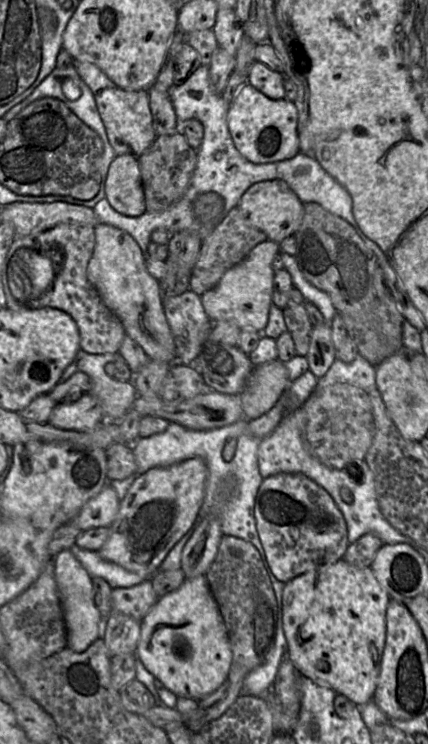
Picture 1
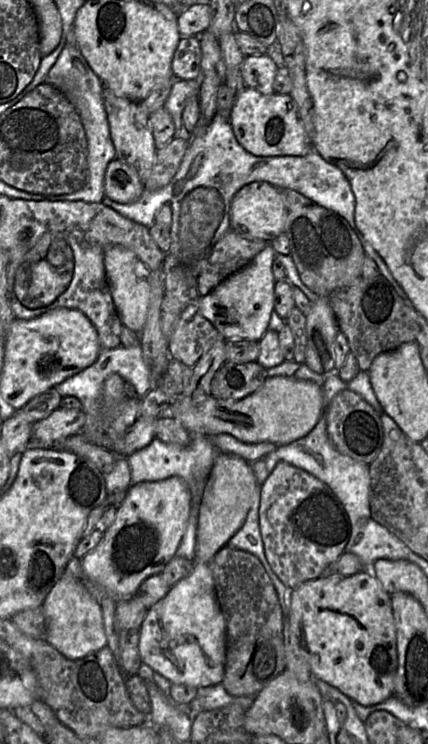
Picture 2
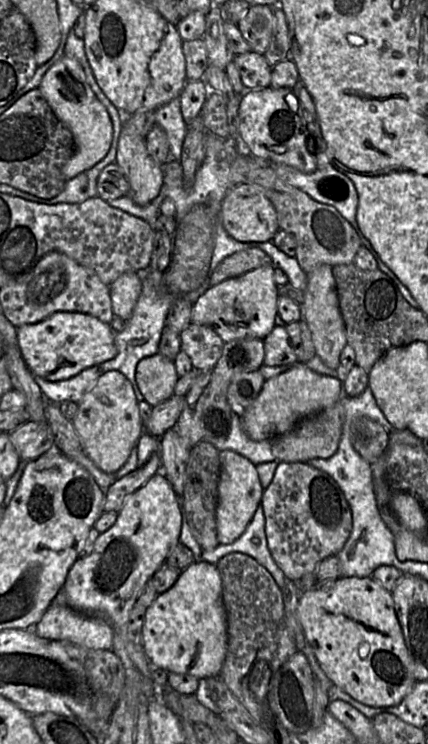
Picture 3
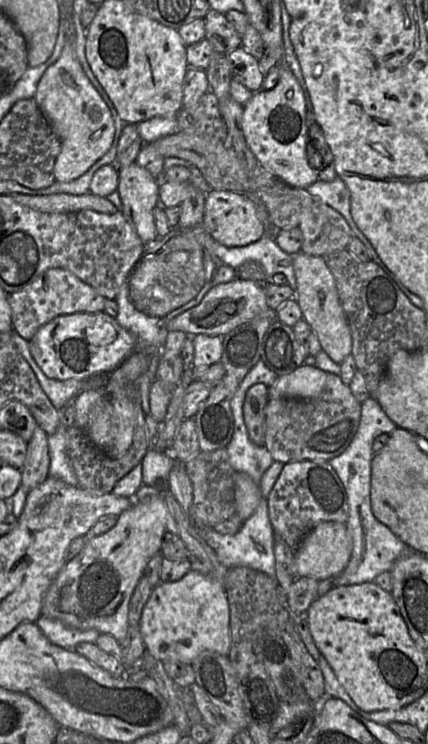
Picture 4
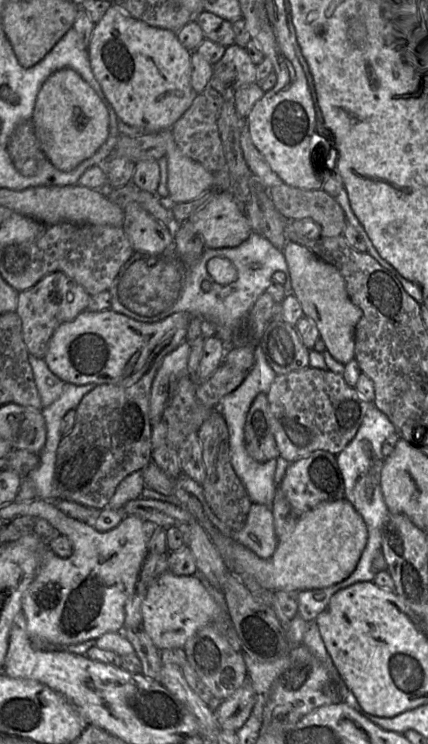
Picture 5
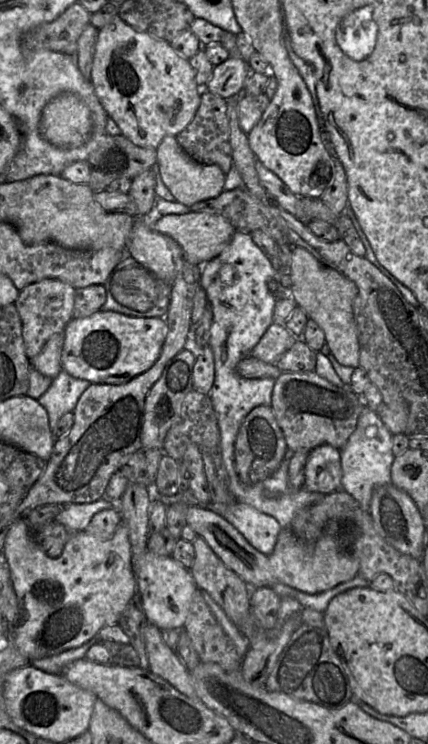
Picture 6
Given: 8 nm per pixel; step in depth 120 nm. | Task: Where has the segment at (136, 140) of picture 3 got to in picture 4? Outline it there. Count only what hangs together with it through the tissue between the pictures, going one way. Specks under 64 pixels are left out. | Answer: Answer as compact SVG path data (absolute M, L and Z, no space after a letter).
M133 162L119 168L121 212L144 244L158 238L153 210L159 203L160 182Z

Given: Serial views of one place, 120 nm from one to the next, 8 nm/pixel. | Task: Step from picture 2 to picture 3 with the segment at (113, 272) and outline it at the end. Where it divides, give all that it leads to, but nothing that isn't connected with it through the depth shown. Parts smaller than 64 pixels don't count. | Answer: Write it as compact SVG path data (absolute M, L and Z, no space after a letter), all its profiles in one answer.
M123 273L110 284L109 291L113 314L125 321L129 320L142 291L140 274Z

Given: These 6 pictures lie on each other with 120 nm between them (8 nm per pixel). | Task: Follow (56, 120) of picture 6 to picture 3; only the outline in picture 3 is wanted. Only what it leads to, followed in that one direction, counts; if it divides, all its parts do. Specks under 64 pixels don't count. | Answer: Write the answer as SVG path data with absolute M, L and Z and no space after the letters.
M63 55L42 78L39 89L56 116L71 130L76 151L63 166L62 173L68 180L89 170L109 152L113 138L113 124L105 106L89 86L81 65Z

